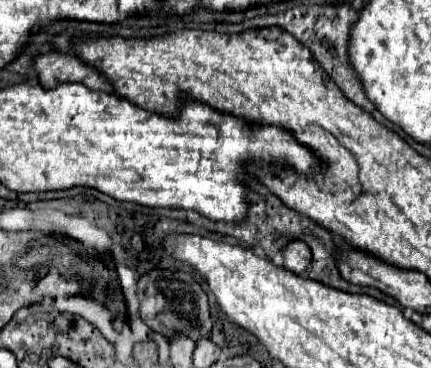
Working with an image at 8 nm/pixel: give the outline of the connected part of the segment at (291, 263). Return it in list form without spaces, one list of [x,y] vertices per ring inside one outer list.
[[[290,241],[282,247],[282,257],[284,257],[284,267],[288,271],[294,271],[298,275],[302,275],[312,259],[312,253],[310,253],[310,247],[306,247],[304,241]]]

